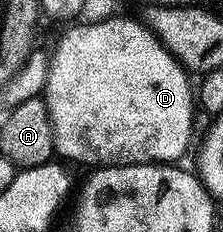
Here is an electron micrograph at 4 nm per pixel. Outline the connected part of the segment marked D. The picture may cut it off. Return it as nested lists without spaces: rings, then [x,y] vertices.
[[[102,18],[99,22],[90,22],[87,26],[74,26],[71,30],[66,31],[62,40],[58,44],[58,48],[54,48],[52,55],[50,57],[50,71],[48,72],[48,84],[46,85],[46,89],[44,91],[44,101],[46,103],[46,107],[48,108],[48,112],[50,113],[50,119],[52,120],[52,124],[54,125],[54,153],[57,155],[59,159],[65,160],[67,163],[70,162],[94,162],[90,164],[137,164],[139,162],[157,162],[159,164],[174,164],[179,160],[178,158],[182,158],[186,154],[186,149],[190,146],[190,133],[194,130],[194,110],[196,111],[196,94],[192,89],[192,82],[190,86],[190,78],[191,75],[188,73],[185,66],[180,65],[175,58],[170,55],[168,52],[168,48],[159,38],[157,38],[154,34],[153,29],[149,25],[146,26],[142,22],[137,22],[134,18]]]

